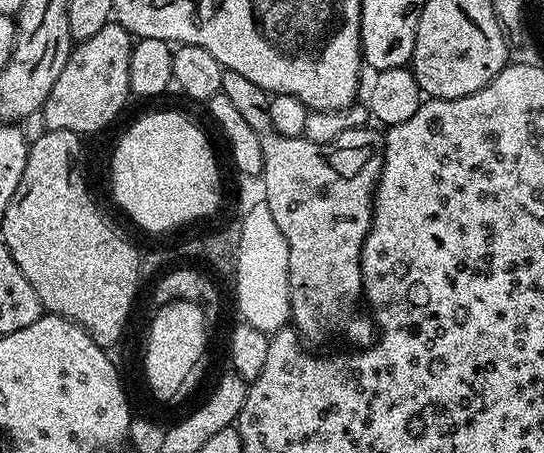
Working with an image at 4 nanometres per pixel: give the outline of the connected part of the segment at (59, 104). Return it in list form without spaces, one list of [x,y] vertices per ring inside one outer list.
[[[118,22],[106,24],[93,38],[80,40],[72,47],[71,56],[65,62],[65,70],[61,70],[57,77],[57,83],[53,90],[49,90],[49,98],[43,104],[41,117],[43,116],[43,128],[46,131],[69,130],[86,134],[86,132],[99,132],[123,107],[131,96],[129,86],[129,58],[131,57],[131,45],[133,37],[130,32],[121,27]]]

